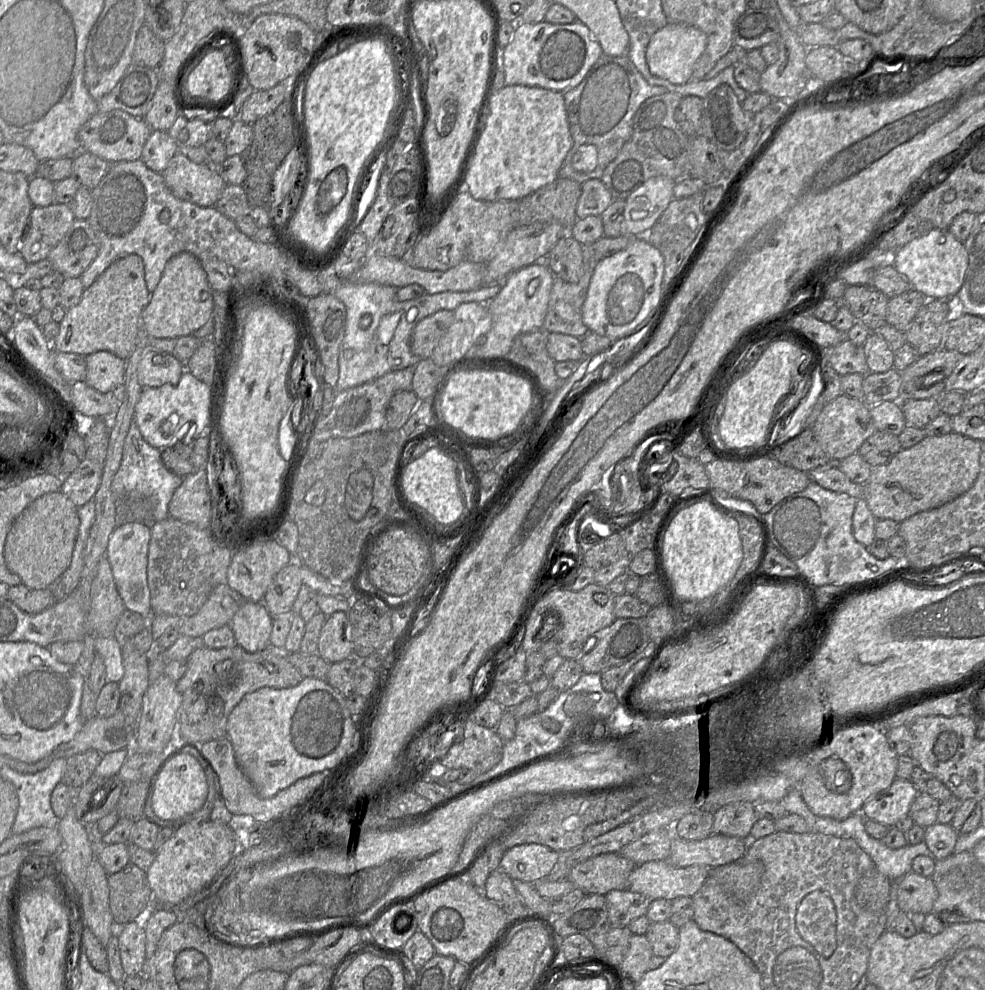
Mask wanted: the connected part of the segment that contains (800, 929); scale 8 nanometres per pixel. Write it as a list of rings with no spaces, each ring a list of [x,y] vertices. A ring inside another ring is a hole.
[[[821,890],[806,895],[794,916],[797,932],[802,940],[824,958],[836,949],[836,912],[830,896]]]

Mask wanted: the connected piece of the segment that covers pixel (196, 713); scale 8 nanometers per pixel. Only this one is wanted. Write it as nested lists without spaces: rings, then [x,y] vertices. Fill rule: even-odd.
[[[238,645],[221,649],[197,647],[187,659],[185,674],[176,683],[176,689],[182,696],[182,704],[177,711],[176,742],[202,744],[224,738],[227,736],[228,717],[244,696],[263,687],[294,687],[303,679],[302,674],[287,659],[287,654],[272,647],[256,653],[249,653]]]

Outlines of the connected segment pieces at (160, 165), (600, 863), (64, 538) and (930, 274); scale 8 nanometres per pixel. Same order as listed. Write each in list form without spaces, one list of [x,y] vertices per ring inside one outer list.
[[[152,130],[142,150],[141,160],[157,173],[162,173],[179,151],[167,131]]]
[[[605,853],[575,865],[567,879],[586,894],[606,895],[611,890],[628,889],[629,876],[636,866],[636,863],[619,853]]]
[[[61,491],[44,494],[14,520],[4,546],[7,567],[31,589],[46,589],[69,567],[78,534],[78,507]]]
[[[933,228],[926,235],[914,238],[890,257],[891,264],[910,283],[912,289],[922,293],[926,299],[949,300],[961,288],[969,264],[969,254],[964,242],[958,240],[948,229]]]

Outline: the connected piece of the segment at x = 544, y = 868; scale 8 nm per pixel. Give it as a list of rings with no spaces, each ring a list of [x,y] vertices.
[[[521,844],[507,849],[500,862],[502,871],[513,880],[536,883],[546,879],[560,853],[541,844]]]

